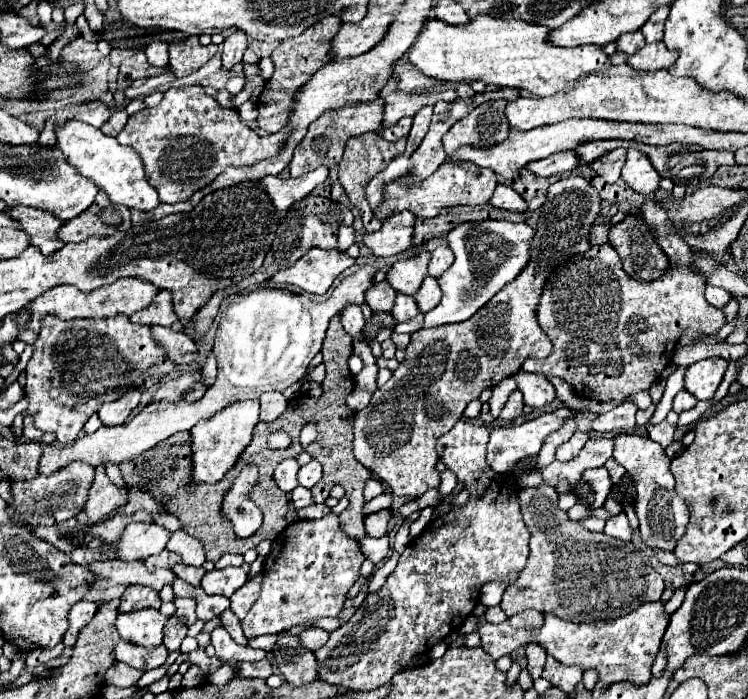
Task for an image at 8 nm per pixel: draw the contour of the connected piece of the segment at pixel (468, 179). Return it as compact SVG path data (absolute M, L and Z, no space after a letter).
M444 162L432 176L428 176L426 180L414 184L414 186L404 186L398 182L390 182L384 188L384 202L380 204L380 208L374 210L374 216L378 220L384 220L386 216L394 214L394 212L402 212L402 210L410 210L416 216L422 218L432 218L440 212L440 208L446 206L456 206L456 204L486 204L494 192L494 188L498 186L496 174L488 168L480 168L472 162Z

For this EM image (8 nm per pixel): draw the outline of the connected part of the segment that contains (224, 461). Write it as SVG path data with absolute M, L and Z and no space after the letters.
M240 400L216 412L208 420L200 420L196 428L190 430L192 434L192 468L194 468L194 482L218 482L222 476L234 466L240 452L248 446L252 438L252 430L258 422L258 400Z

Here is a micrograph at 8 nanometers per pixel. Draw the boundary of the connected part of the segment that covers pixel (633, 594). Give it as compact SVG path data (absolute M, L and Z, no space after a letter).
M552 486L522 488L520 504L532 534L530 558L518 580L502 596L500 608L506 616L538 610L574 622L596 622L624 616L642 602L662 598L664 580L650 566L652 550L640 540L638 532L634 532L630 542L588 532L558 508L558 494Z

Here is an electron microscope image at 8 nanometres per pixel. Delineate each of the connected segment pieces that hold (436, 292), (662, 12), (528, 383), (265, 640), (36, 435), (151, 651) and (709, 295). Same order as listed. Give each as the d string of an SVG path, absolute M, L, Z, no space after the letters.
M426 276L422 286L420 286L420 290L414 294L414 298L416 298L416 304L418 304L422 314L432 310L440 302L440 298L442 298L442 290L438 286L438 280L432 278L432 276Z
M660 6L656 10L656 14L652 14L646 24L640 28L646 42L660 42L662 36L664 36L664 22L668 18L668 12L670 12L670 6Z
M520 370L512 378L516 380L518 390L524 394L524 404L528 404L530 408L542 408L554 402L554 386L548 382L546 376Z
M260 636L260 638L250 638L248 640L248 646L250 648L262 648L266 652L270 652L274 648L274 640L276 636Z
M26 418L26 422L24 422L24 438L28 438L30 442L40 442L40 444L48 444L48 442L56 440L54 434L46 434L46 432L34 428L32 418Z
M120 640L114 648L116 660L126 662L128 666L136 668L136 670L152 670L158 668L166 662L166 648L164 646L156 646L156 648L138 648L138 644L132 644L128 640Z
M706 286L706 292L704 292L706 300L716 306L716 308L724 308L724 304L732 298L728 292L724 292L724 288L716 288L716 286Z

